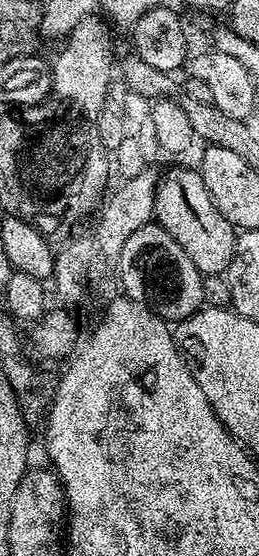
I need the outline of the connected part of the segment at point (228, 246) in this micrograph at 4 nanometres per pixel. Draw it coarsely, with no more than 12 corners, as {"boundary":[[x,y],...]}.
{"boundary":[[198,168],[155,186],[154,220],[200,273],[226,274],[237,230]]}

